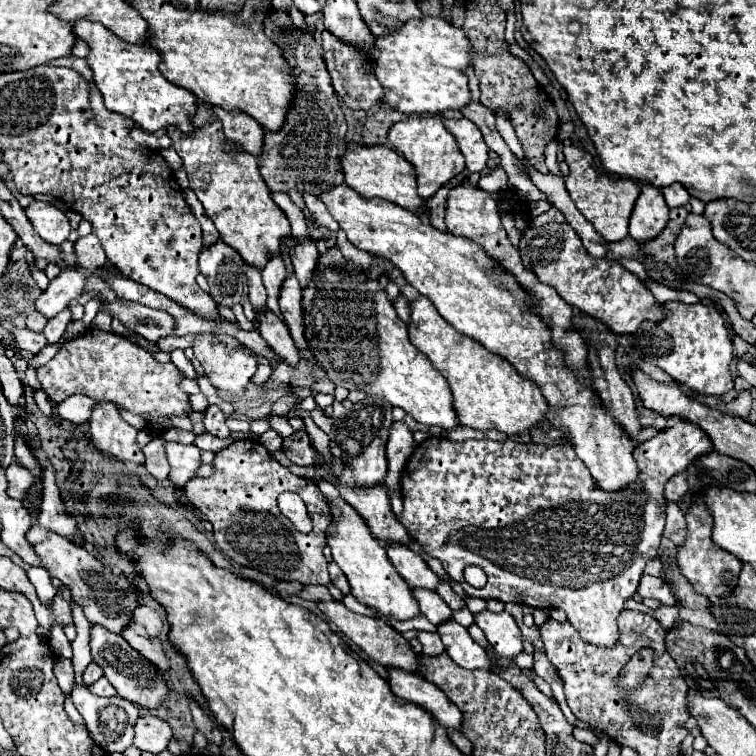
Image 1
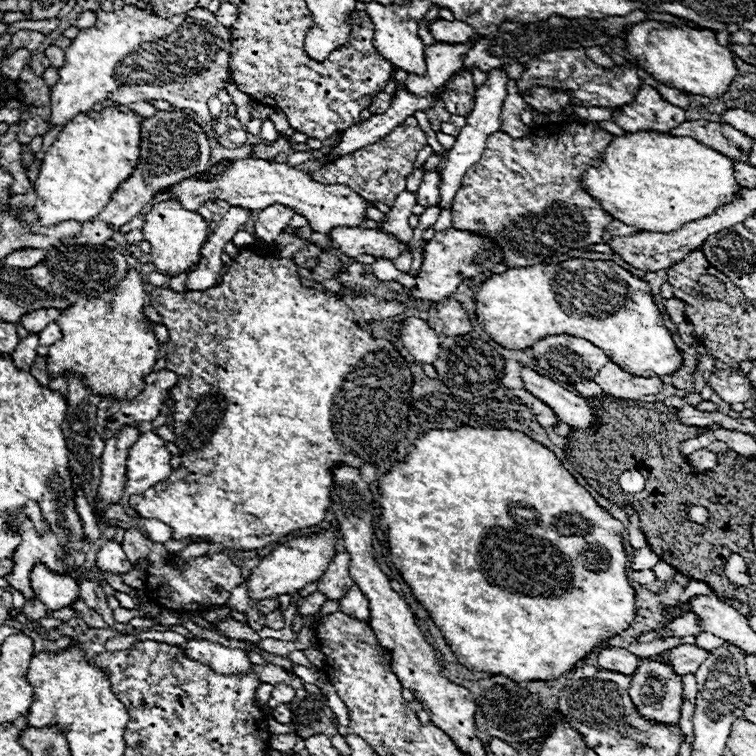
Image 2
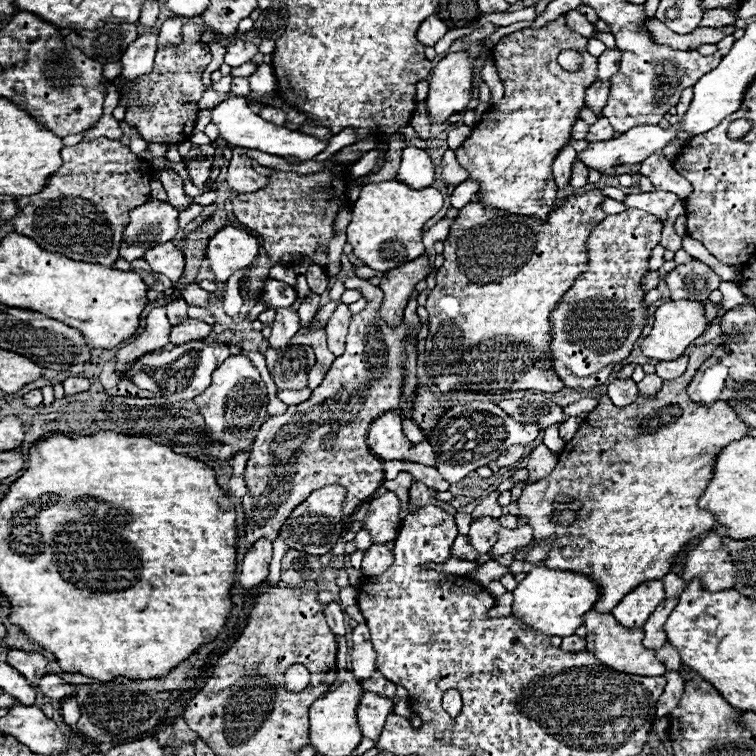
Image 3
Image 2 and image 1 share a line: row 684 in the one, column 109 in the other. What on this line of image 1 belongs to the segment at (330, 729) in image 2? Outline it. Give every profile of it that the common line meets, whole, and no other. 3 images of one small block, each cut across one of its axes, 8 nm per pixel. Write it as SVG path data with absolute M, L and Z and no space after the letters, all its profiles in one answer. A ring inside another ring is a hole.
M130 300L102 302L100 310L108 312L112 318L118 318L128 330L144 336L150 342L158 342L174 332L174 318L168 312L154 310Z

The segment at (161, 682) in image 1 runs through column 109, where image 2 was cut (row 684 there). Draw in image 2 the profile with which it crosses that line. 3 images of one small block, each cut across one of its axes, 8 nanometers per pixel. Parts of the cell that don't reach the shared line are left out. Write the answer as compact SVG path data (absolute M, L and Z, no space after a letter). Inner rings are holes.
M642 660L636 674L632 676L628 692L630 692L632 702L636 704L636 710L646 720L656 722L656 724L678 724L680 706L682 706L682 684L680 684L680 676L676 676L670 666L658 660Z

